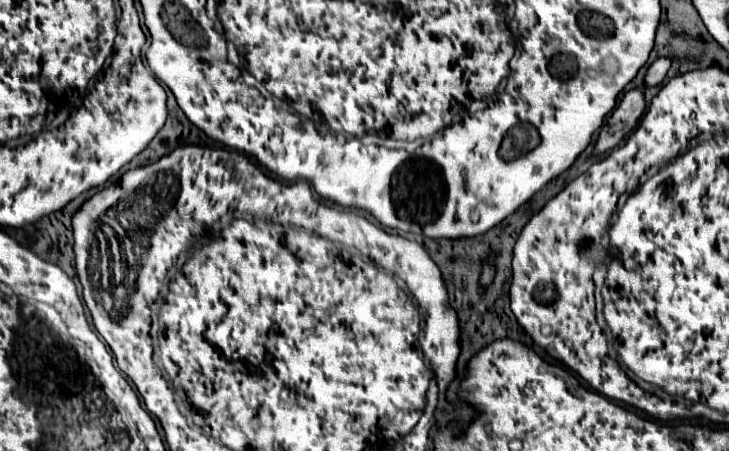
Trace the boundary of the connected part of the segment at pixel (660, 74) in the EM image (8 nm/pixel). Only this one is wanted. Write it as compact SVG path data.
M659 57L655 63L649 65L647 69L647 75L643 79L643 87L655 87L663 81L665 73L669 71L669 65L671 65L671 59L669 57Z

